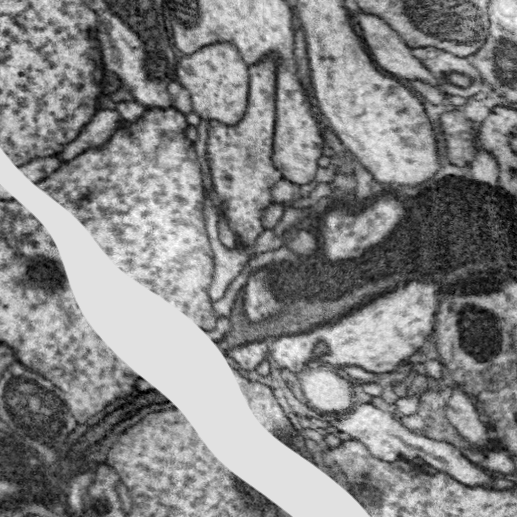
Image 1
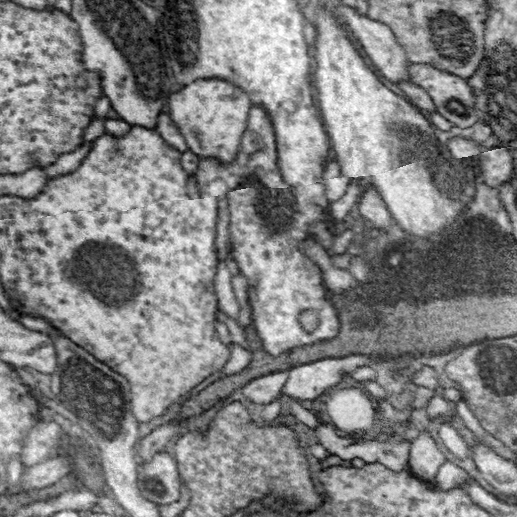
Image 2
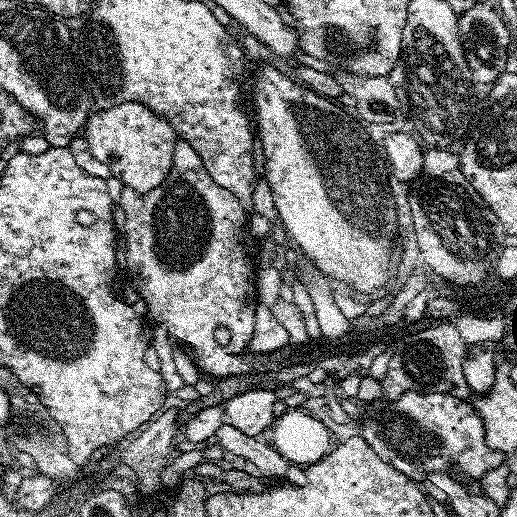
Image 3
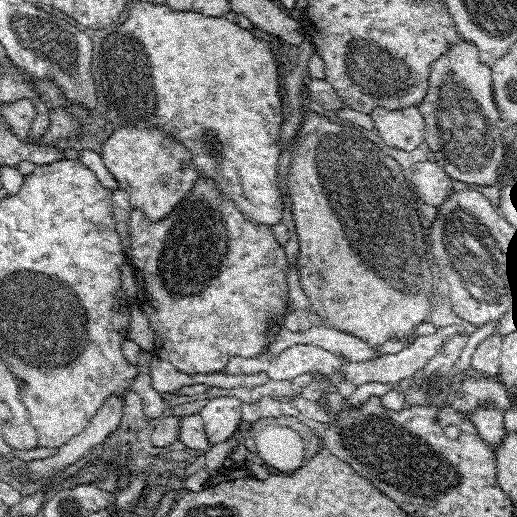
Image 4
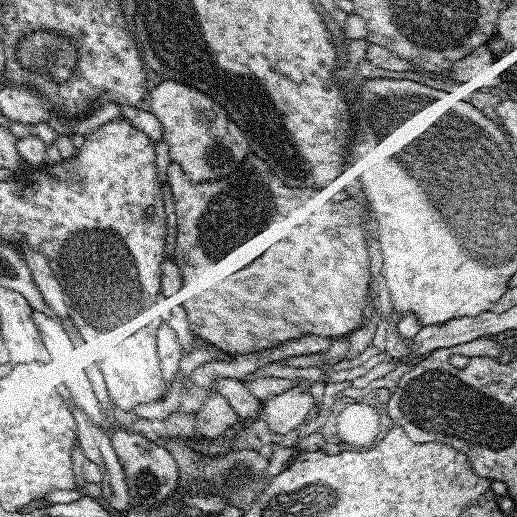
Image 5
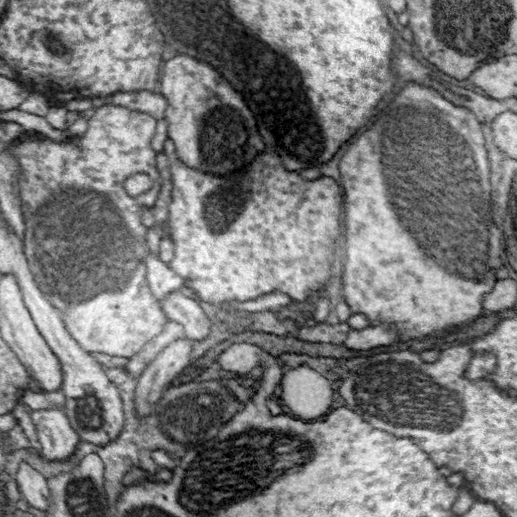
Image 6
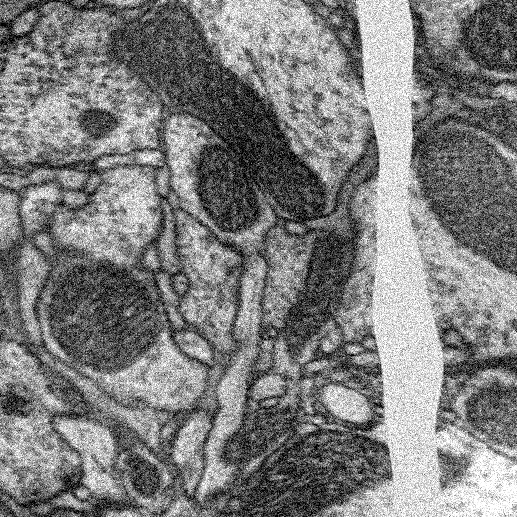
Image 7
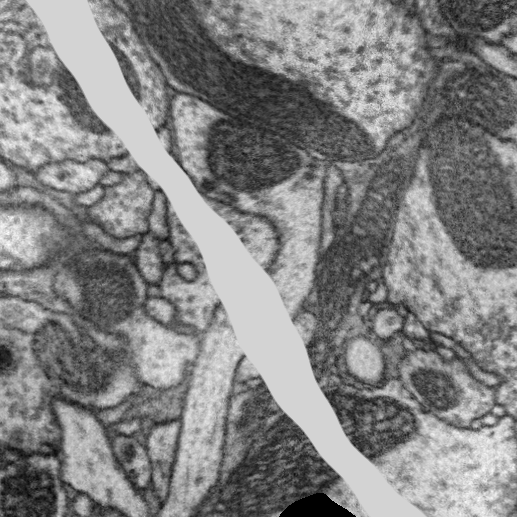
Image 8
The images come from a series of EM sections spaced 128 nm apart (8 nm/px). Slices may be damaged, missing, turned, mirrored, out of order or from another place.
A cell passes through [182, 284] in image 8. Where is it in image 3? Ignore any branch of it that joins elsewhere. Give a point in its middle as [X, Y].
[191, 252]

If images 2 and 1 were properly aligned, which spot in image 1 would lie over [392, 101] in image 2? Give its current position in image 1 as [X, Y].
[385, 83]

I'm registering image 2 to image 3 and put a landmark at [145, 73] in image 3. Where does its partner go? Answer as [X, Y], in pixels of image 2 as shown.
[225, 61]

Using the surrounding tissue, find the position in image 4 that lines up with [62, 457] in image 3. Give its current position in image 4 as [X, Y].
[37, 447]

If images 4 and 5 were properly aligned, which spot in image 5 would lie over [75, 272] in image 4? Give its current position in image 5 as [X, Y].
[126, 226]

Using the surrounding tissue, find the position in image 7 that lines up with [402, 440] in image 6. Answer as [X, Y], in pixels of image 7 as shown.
[516, 457]

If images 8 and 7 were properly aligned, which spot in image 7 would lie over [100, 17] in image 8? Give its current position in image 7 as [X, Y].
[81, 83]

